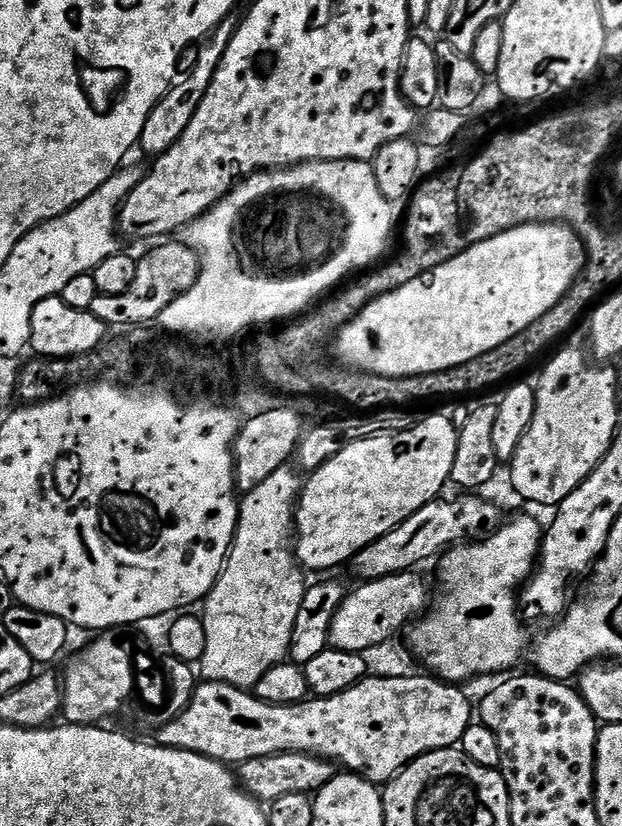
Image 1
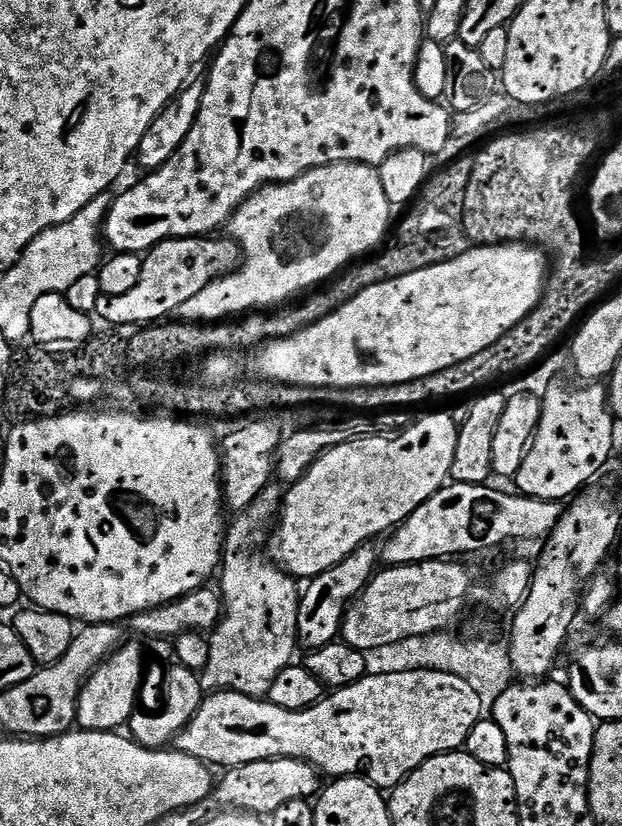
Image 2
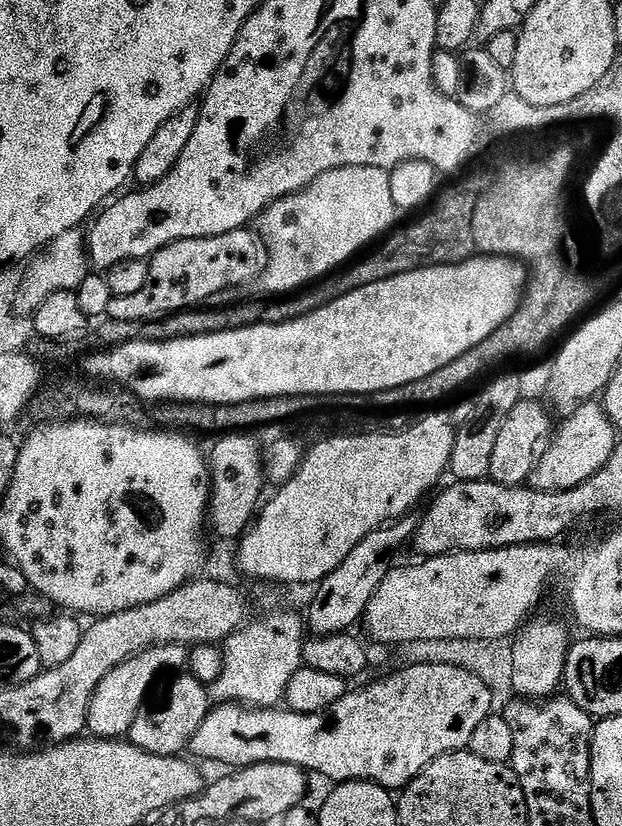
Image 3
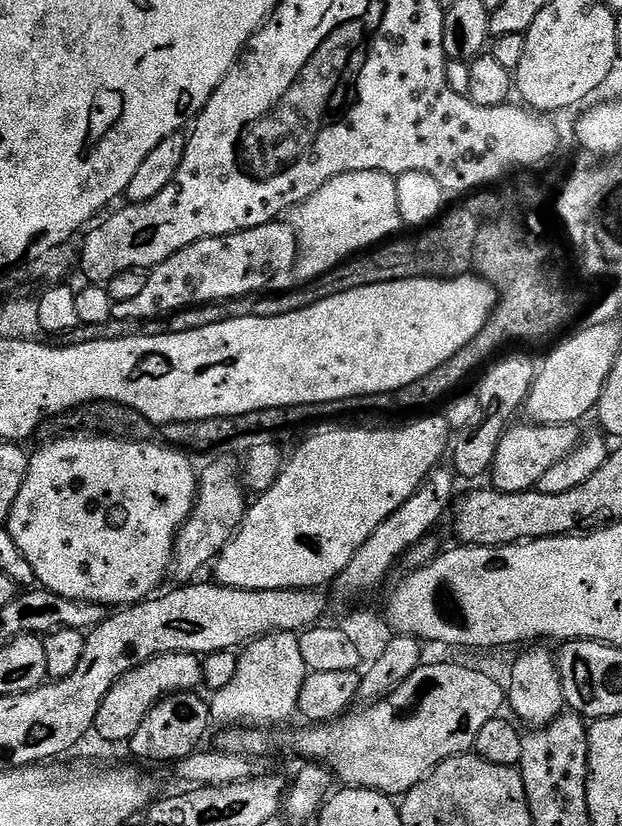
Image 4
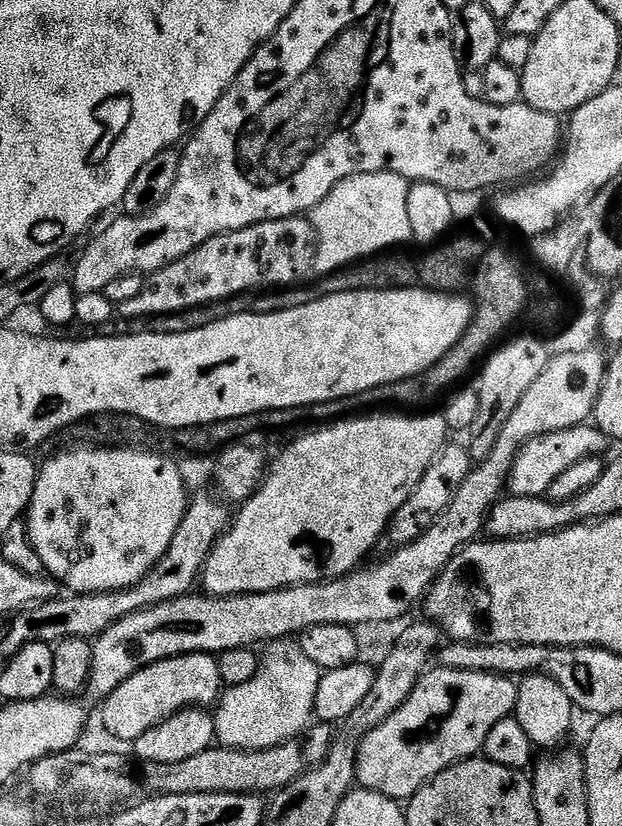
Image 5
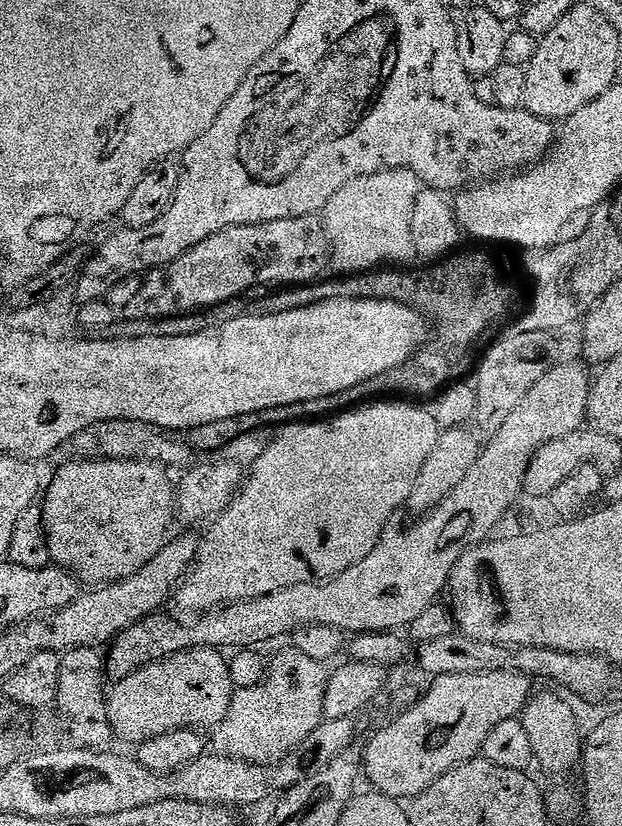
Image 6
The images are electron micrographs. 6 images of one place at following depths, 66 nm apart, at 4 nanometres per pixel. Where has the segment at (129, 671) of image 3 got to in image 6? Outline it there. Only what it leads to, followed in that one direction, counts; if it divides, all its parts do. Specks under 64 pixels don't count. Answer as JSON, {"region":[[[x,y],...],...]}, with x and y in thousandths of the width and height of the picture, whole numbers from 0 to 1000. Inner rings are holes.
{"region":[[[305,785],[299,789],[286,789],[281,794],[268,794],[265,799],[238,804],[209,816],[201,823],[185,824],[186,833],[172,839],[174,873],[182,887],[193,891],[211,903],[233,901],[256,891],[268,891],[272,886],[291,884],[346,883],[363,869],[370,860],[370,850],[376,841],[367,799],[359,788],[344,785]]]}

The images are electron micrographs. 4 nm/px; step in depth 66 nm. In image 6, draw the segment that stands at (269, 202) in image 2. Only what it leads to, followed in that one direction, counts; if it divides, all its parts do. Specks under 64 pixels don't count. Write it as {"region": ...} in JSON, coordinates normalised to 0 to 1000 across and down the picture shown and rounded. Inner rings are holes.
{"region":[[[632,203],[627,208],[609,208],[608,211],[595,211],[582,215],[569,215],[563,220],[556,220],[556,225],[550,225],[550,230],[543,230],[543,235],[537,235],[537,240],[531,240],[531,245],[524,248],[518,258],[518,270],[523,281],[527,283],[527,294],[531,297],[531,324],[540,332],[577,332],[593,327],[609,326],[613,322],[624,322],[629,315],[650,315],[654,310],[664,309],[662,285],[659,283],[659,266],[666,259],[666,245],[672,240],[672,235],[678,231],[678,224],[674,215],[659,206],[651,203]]]}

